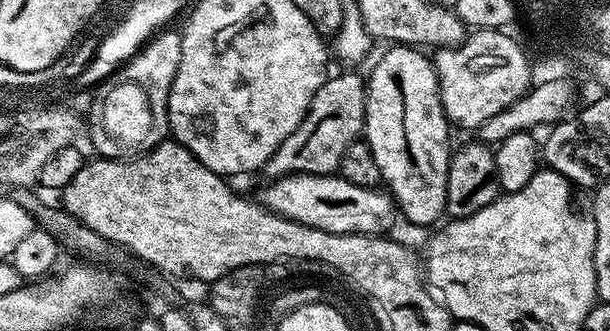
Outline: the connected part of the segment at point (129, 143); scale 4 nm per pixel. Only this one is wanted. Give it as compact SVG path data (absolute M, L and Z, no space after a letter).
M160 30L138 54L98 84L99 92L91 103L91 143L96 156L134 159L168 138L167 102L181 65L183 37L178 30L167 30Z

